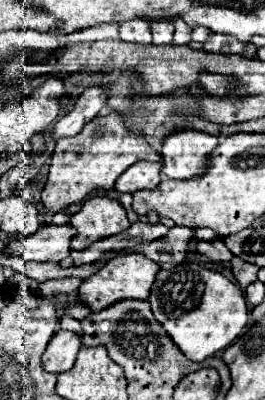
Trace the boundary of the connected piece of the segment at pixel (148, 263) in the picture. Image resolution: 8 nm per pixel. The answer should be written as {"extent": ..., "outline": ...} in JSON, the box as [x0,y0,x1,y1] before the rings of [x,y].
{"extent":[77,253,159,311],"outline":[[[139,253],[117,255],[117,257],[109,259],[95,275],[87,277],[81,283],[77,299],[81,299],[81,303],[85,303],[91,311],[103,311],[105,307],[109,307],[121,299],[145,301],[149,297],[149,291],[151,291],[151,285],[153,285],[157,271],[159,271],[159,265],[153,263],[151,259],[147,259],[145,255],[139,255]]]}

